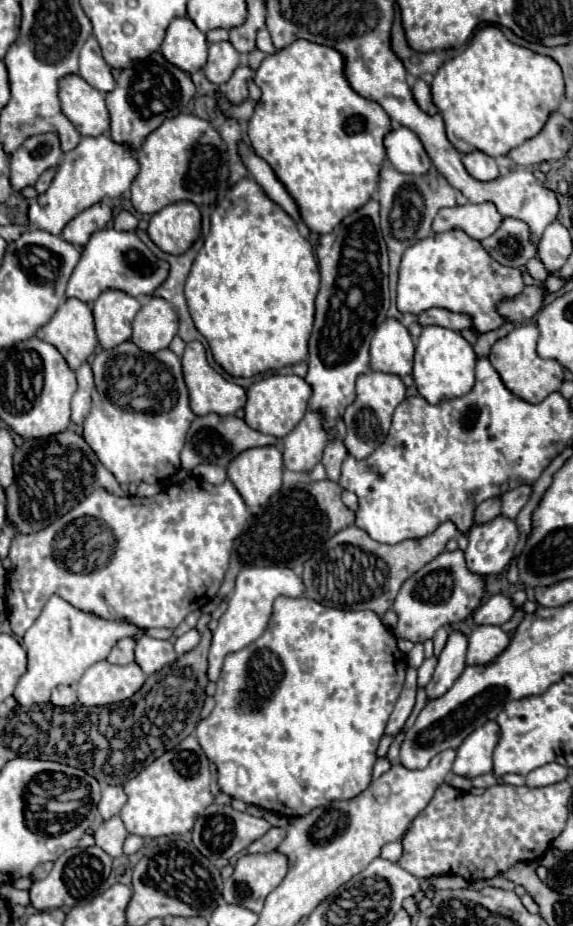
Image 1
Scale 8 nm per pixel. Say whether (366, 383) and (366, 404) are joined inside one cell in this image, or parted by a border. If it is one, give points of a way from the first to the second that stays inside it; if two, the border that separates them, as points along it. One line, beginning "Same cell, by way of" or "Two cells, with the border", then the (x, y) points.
Same cell, by way of (369, 394)

